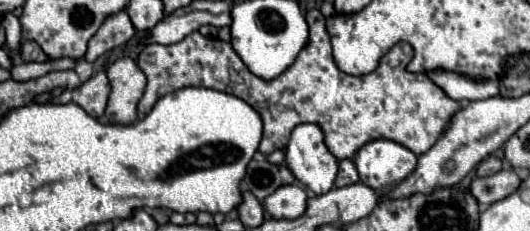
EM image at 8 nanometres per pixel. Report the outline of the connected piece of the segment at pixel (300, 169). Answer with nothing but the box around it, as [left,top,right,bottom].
[286,123,338,195]

